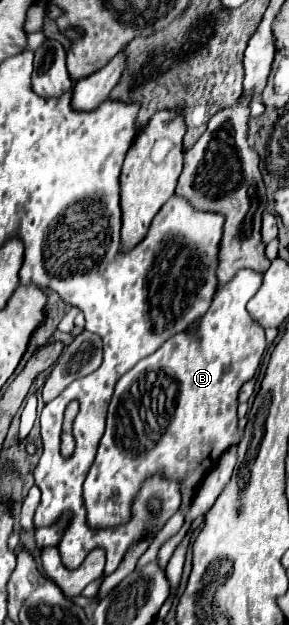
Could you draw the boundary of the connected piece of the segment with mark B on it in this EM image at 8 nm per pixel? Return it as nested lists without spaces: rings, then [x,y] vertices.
[[[239,271],[215,293],[197,333],[177,333],[117,381],[107,409],[105,435],[83,485],[91,529],[125,525],[133,497],[153,475],[181,485],[179,511],[187,513],[203,477],[225,449],[238,445],[243,430],[237,429],[237,393],[255,375],[265,351],[265,333],[245,309],[261,281],[261,273]]]

